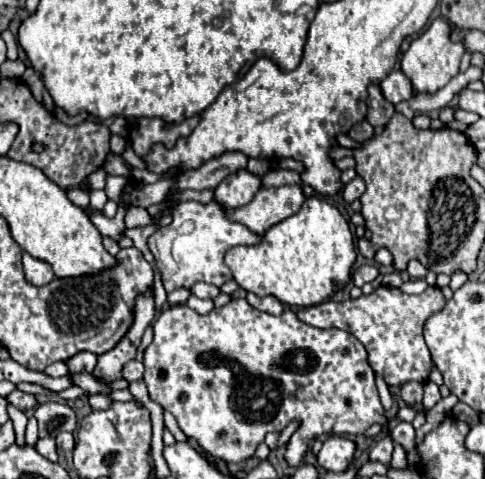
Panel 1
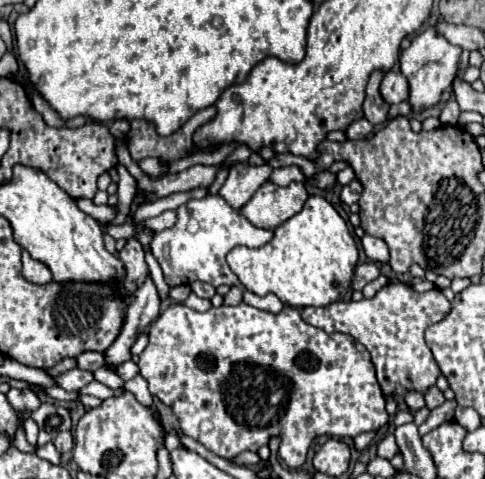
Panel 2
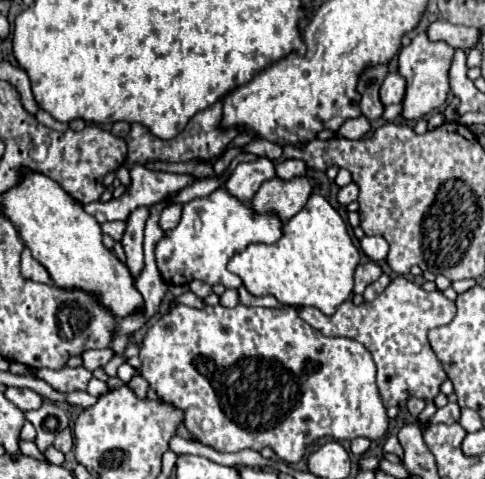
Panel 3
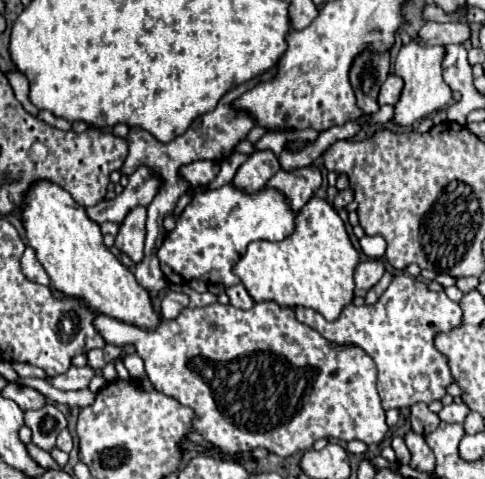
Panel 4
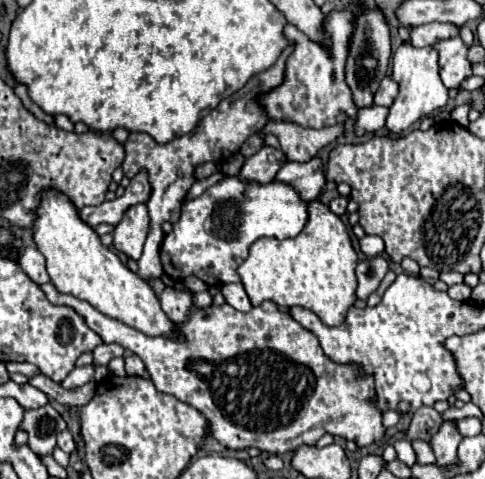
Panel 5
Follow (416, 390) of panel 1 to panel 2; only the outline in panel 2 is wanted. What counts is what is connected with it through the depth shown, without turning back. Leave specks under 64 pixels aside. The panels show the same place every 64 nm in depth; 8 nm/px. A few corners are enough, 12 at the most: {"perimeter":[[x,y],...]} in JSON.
{"perimeter":[[406,392],[404,400],[412,412],[424,406],[420,392]]}

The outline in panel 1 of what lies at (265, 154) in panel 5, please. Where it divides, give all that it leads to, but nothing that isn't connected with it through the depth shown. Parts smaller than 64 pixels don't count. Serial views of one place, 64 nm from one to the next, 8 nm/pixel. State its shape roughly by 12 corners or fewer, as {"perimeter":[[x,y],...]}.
{"perimeter":[[248,170],[228,176],[214,190],[224,210],[248,204],[260,190],[260,176]]}

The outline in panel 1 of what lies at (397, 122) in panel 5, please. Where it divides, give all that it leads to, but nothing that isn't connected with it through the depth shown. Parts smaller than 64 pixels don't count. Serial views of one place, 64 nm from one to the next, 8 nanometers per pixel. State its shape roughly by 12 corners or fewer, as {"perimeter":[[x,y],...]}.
{"perimeter":[[436,18],[402,54],[416,94],[444,88],[464,44]]}

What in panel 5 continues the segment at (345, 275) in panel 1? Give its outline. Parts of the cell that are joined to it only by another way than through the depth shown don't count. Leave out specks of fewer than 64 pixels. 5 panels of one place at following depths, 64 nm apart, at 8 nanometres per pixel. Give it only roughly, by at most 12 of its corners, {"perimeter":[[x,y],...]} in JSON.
{"perimeter":[[308,204],[302,232],[256,240],[238,274],[254,306],[336,326],[356,300],[344,222]]}

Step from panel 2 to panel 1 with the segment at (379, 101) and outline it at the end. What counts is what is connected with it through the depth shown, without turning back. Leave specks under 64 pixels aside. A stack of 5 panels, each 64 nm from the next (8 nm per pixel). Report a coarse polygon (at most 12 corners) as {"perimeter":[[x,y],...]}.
{"perimeter":[[378,84],[368,88],[368,116],[372,126],[386,126],[394,116]]}

